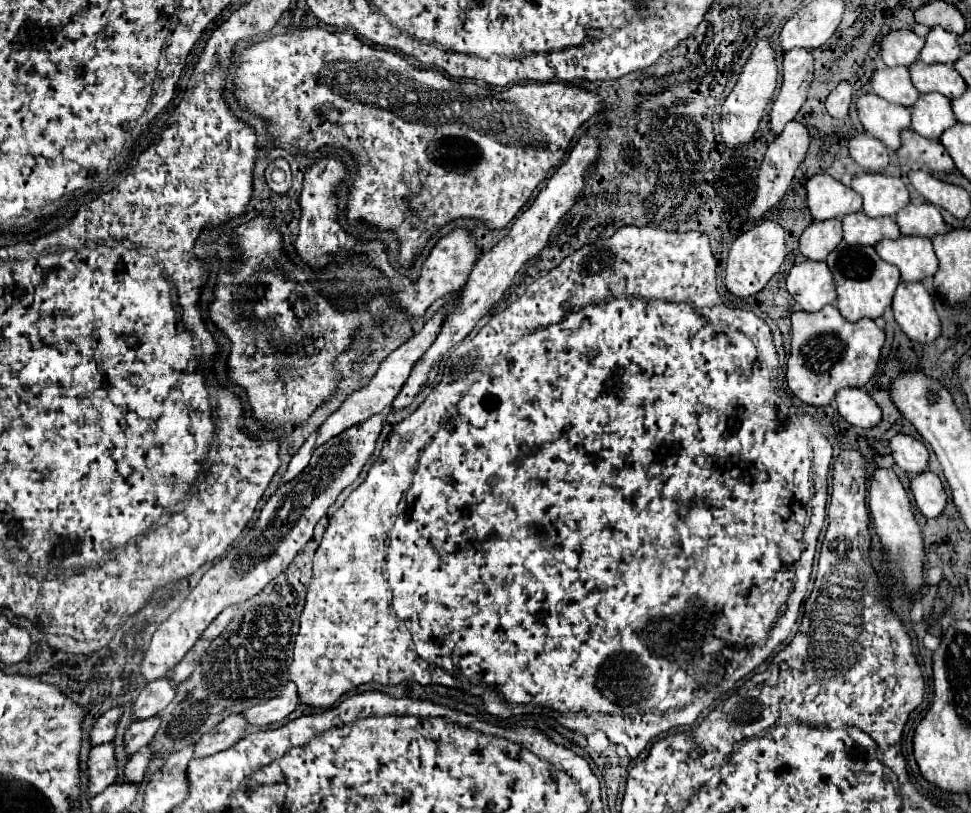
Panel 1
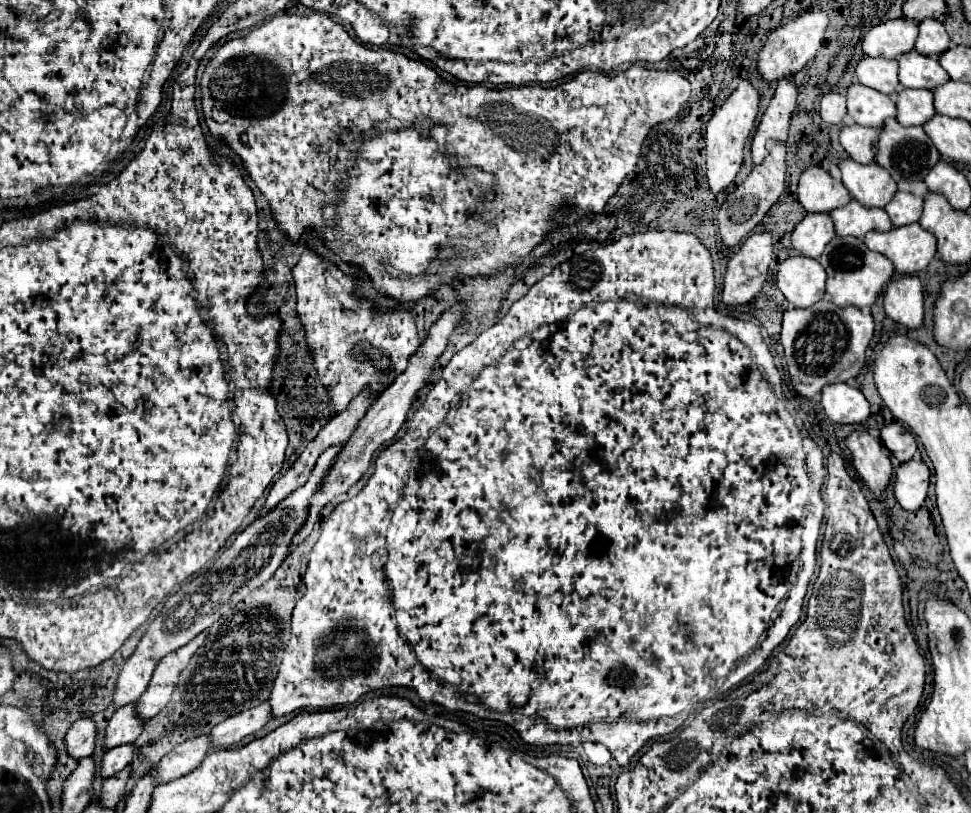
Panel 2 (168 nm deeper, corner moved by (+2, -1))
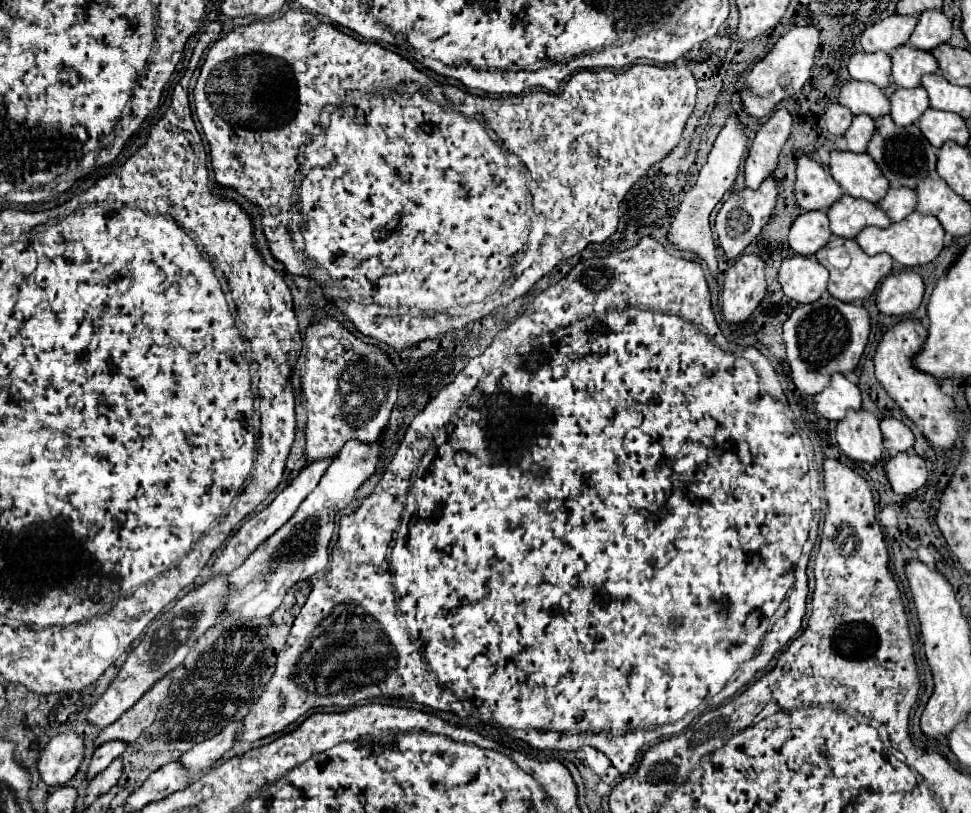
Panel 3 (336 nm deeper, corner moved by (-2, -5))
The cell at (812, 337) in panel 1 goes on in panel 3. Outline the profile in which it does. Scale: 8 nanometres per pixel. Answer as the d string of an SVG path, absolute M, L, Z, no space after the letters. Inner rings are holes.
M832 296L820 298L812 304L798 306L784 322L784 344L788 364L792 370L792 382L808 396L816 396L826 388L834 372L846 374L858 366L858 360L868 344L870 314L864 306L846 304Z

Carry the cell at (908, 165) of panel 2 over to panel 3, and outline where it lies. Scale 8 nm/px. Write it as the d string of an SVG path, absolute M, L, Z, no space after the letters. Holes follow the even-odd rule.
M880 116L876 120L876 134L868 144L868 154L874 158L892 186L916 188L926 176L936 176L938 150L922 136L918 126L896 126L890 116Z

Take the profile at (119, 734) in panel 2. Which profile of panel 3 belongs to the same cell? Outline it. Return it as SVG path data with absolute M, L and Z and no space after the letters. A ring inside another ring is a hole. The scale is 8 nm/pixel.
M110 740L110 742L98 746L94 756L92 756L90 768L88 768L88 778L94 778L98 772L102 772L112 760L116 760L126 750L126 746L128 744L122 740Z

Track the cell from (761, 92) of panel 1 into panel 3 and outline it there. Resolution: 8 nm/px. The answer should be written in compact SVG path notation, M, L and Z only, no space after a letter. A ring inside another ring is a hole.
M730 114L726 124L722 126L722 130L718 132L718 138L708 154L708 162L700 170L696 186L684 196L684 202L680 204L680 210L668 232L670 244L674 244L676 248L682 248L682 250L696 252L702 260L706 260L706 264L714 276L718 276L718 266L716 266L716 250L714 250L714 238L712 238L712 228L710 228L710 214L712 214L714 206L722 200L722 196L732 188L732 184L738 176L738 170L740 170L740 162L742 162L746 144L748 144L746 126L740 122L738 114Z

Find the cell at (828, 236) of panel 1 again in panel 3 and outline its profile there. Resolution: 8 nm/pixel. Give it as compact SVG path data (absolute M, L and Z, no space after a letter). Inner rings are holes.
M822 210L800 214L788 234L788 244L796 254L814 256L830 240L832 232L828 226L828 216Z

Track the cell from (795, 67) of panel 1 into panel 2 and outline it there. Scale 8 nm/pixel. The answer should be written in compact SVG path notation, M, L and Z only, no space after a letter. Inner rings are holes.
M786 76L786 80L780 80L776 86L776 94L770 100L758 130L752 140L752 162L762 164L762 160L768 156L768 140L784 142L788 136L788 126L790 126L790 116L796 108L796 84L794 78Z

